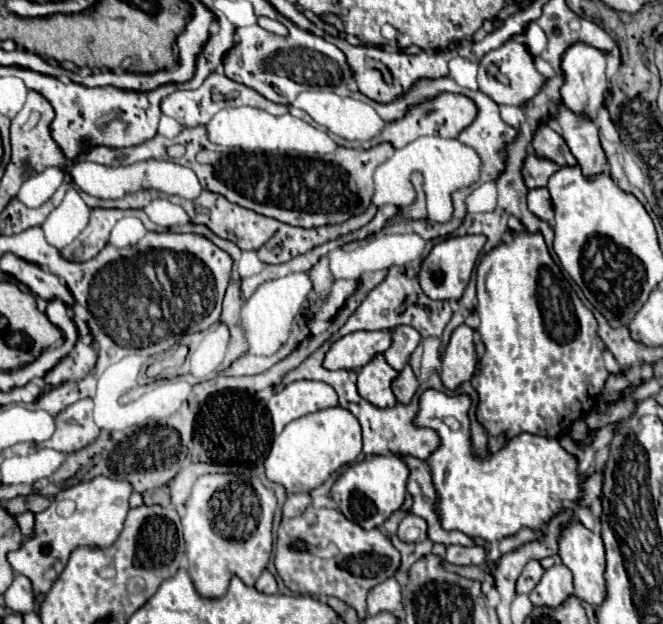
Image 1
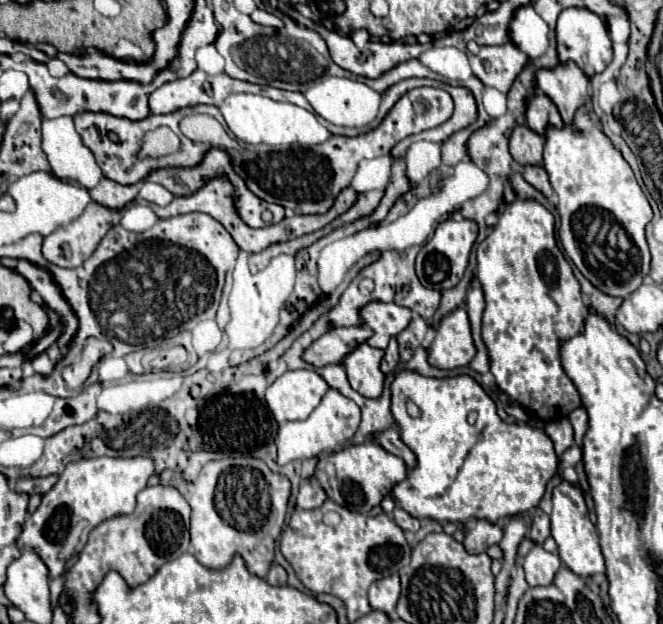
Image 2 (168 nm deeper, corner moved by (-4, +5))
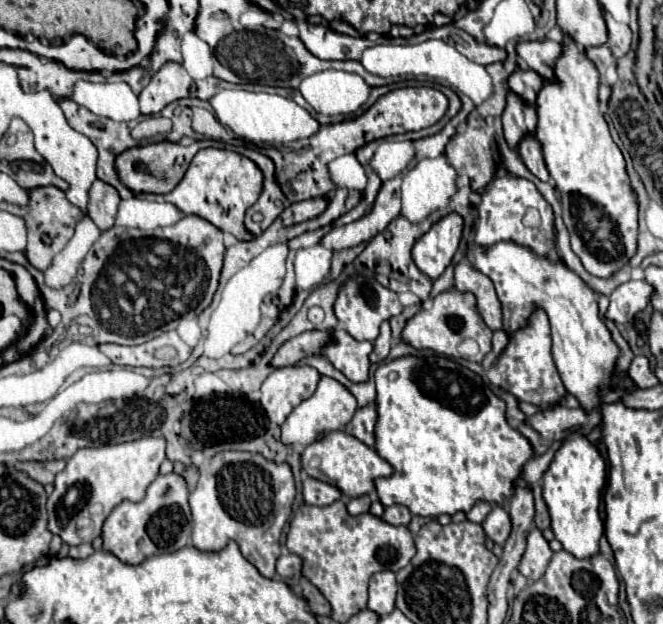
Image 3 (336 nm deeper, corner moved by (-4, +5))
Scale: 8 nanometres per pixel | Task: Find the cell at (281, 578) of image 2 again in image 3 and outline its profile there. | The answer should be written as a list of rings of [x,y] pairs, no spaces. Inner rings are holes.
[[[284,553],[278,563],[276,563],[276,573],[282,577],[282,579],[290,579],[290,577],[298,577],[300,575],[300,569],[302,569],[302,561],[298,555],[292,555],[292,553]]]

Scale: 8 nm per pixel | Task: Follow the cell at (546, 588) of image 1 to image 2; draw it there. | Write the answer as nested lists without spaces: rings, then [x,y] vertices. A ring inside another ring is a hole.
[[[534,545],[522,561],[522,569],[526,573],[528,585],[548,585],[552,583],[552,575],[560,569],[560,557],[542,549],[542,545]]]

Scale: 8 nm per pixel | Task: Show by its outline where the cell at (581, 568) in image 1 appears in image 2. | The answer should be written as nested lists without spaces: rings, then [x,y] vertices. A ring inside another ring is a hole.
[[[562,481],[552,491],[552,537],[558,545],[558,555],[564,565],[568,565],[578,575],[600,575],[604,573],[604,555],[600,549],[600,537],[596,533],[594,523],[588,517],[588,507],[584,501],[584,493],[580,487],[572,485],[570,481]]]

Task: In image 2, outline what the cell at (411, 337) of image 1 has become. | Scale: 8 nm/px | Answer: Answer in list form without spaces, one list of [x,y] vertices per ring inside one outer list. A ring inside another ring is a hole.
[[[368,301],[364,307],[358,309],[358,317],[362,325],[372,329],[372,337],[366,343],[370,347],[384,349],[392,335],[398,335],[402,329],[408,327],[412,311],[396,303]]]

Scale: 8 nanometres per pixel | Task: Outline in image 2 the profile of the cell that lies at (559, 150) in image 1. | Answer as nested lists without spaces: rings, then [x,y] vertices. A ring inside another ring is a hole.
[[[536,91],[526,101],[526,123],[536,133],[544,133],[548,123],[562,123],[562,119],[556,105],[544,93]]]

